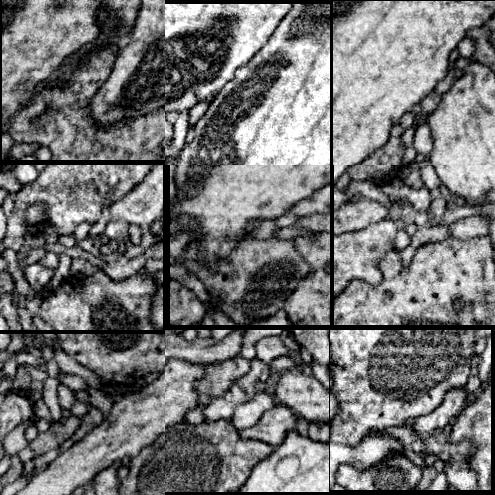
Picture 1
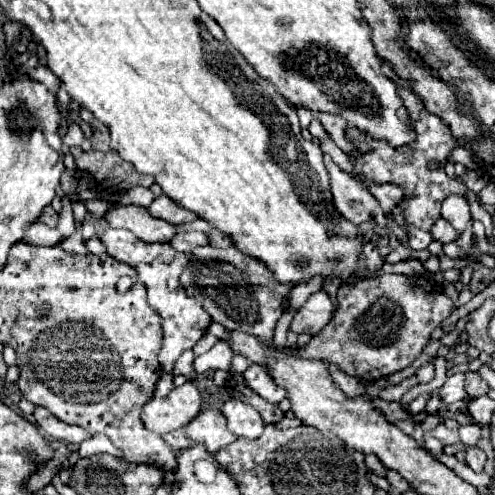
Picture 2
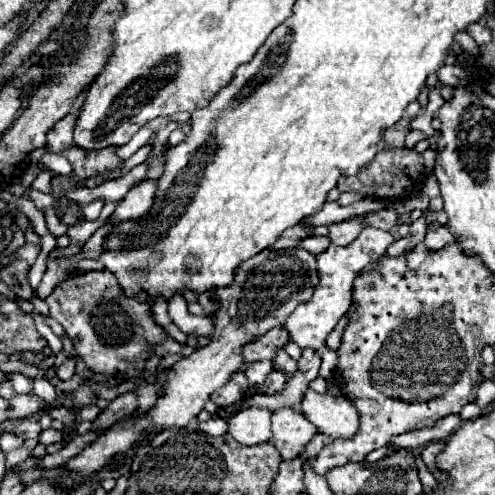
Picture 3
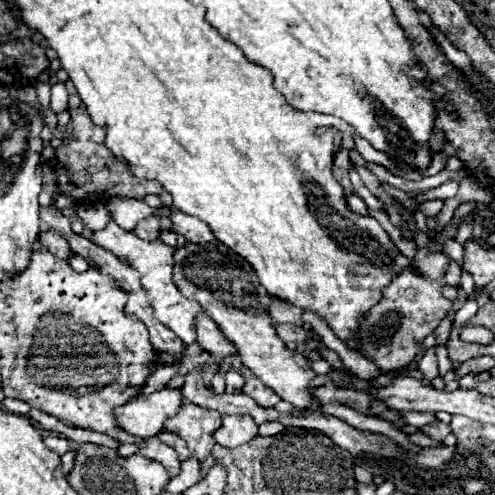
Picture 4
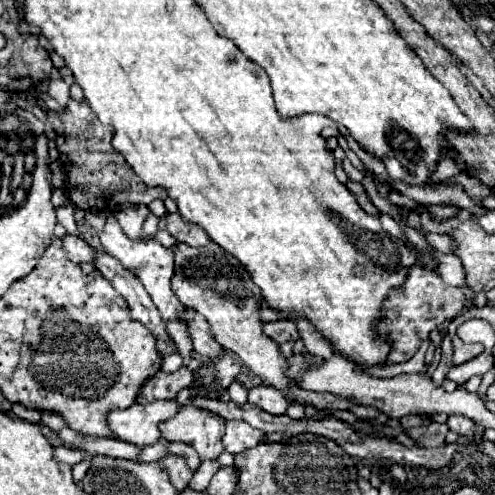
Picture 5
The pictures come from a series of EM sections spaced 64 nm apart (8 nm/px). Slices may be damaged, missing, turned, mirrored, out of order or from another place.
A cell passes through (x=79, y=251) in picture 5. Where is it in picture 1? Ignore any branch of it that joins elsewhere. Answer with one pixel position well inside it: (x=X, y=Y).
(x=477, y=226)

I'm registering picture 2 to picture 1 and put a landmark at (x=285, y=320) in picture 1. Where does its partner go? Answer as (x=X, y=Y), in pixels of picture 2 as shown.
(x=213, y=326)

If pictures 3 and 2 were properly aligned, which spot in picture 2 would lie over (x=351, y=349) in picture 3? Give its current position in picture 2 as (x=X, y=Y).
(x=143, y=349)

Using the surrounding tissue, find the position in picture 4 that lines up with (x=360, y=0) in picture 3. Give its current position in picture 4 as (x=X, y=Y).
(x=134, y=4)

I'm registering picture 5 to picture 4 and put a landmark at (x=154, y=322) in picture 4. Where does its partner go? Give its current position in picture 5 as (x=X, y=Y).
(x=157, y=328)

